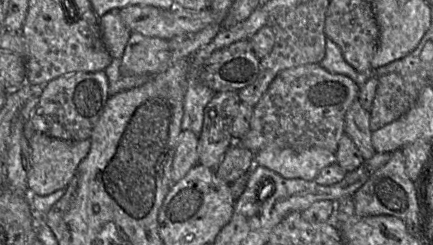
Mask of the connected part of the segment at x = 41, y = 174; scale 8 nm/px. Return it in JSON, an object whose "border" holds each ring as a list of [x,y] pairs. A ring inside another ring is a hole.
{"border":[[[35,132],[29,139],[29,146],[28,192],[31,195],[46,196],[68,186],[79,164],[90,150],[90,140],[64,141]]]}

